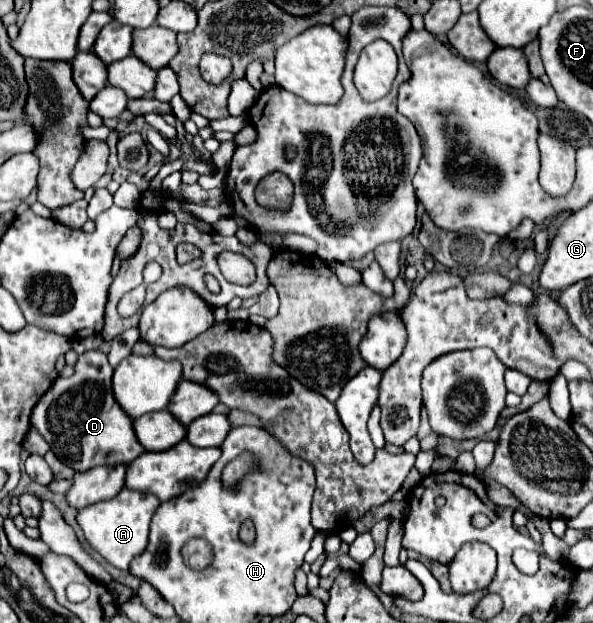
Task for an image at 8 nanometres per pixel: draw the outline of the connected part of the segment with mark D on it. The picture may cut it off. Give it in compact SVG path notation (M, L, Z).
M100 350L84 352L74 366L74 374L70 378L58 378L32 410L32 426L50 444L56 458L76 472L96 466L130 464L144 452L132 432L132 420L112 396L110 380L112 366L106 354Z

